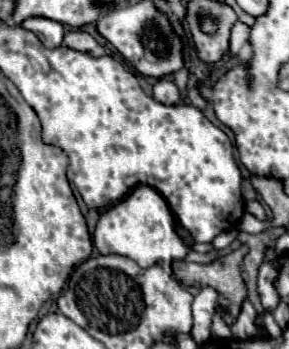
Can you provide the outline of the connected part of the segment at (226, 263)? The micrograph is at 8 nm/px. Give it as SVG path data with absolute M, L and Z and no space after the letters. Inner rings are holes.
M247 245L207 265L173 261L173 273L183 285L193 285L193 287L207 285L213 287L219 295L223 295L229 301L229 307L223 309L223 321L225 325L231 325L241 311L243 299L247 297L247 287L243 283L239 269L239 259L245 257L245 253L247 253Z

